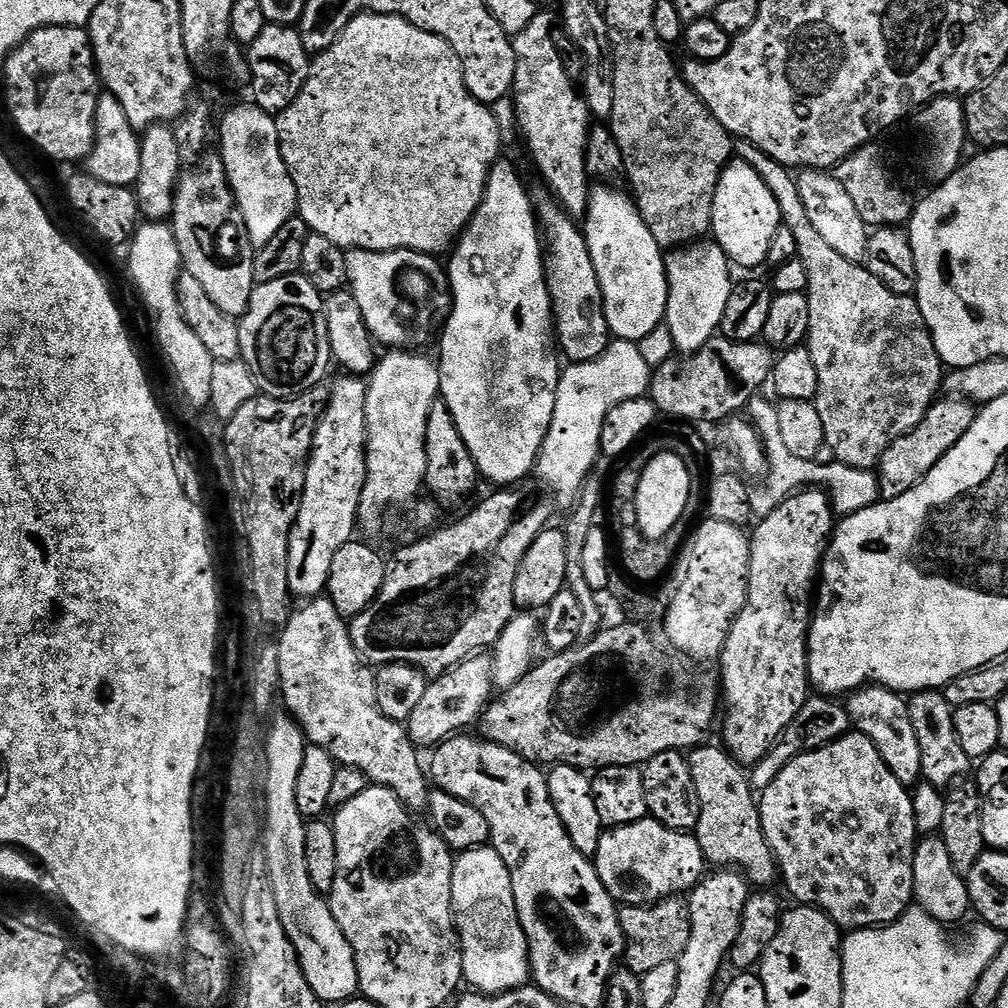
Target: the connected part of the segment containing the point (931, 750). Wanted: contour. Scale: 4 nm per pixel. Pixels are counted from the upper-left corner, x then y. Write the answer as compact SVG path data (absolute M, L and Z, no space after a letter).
M925 690L911 693L908 709L914 734L918 737L918 746L922 750L923 783L939 790L947 790L953 784L963 781L967 777L964 775L973 771L974 761L958 742L958 734L954 731L954 710L950 702L946 702L943 691Z

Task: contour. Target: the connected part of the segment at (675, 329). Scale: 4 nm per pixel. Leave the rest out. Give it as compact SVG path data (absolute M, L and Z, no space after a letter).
M697 242L681 249L671 251L665 257L665 268L668 280L668 302L665 325L671 332L673 347L682 354L700 351L702 346L712 339L720 327L727 299L732 293L734 278L730 276L732 266L728 256L715 242Z

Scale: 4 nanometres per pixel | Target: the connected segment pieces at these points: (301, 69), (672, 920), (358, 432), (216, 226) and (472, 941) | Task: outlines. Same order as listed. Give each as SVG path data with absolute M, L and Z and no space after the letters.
M268 23L262 34L258 34L258 38L247 45L246 55L252 71L251 99L256 107L273 114L286 111L298 98L310 67L310 53L306 46L302 46L299 31L287 24Z
M683 899L661 900L655 906L624 906L619 909L620 926L624 931L623 963L632 972L643 974L680 959L690 938L688 906Z
M344 374L336 385L331 385L328 393L328 404L324 407L324 412L320 415L320 420L316 423L316 433L312 439L312 453L308 455L308 469L306 470L306 486L302 494L302 502L298 510L298 518L294 522L292 532L290 534L290 554L288 555L288 591L293 597L304 596L300 598L316 598L327 589L328 579L330 578L330 566L334 562L334 554L338 550L342 550L342 546L346 546L348 541L353 539L354 533L358 528L358 517L360 514L360 499L362 498L362 490L366 482L366 398L368 397L367 383L361 377L356 375Z
M219 155L205 156L199 166L189 167L181 175L170 227L178 242L183 271L194 274L194 278L198 278L198 282L206 289L207 296L214 301L214 306L218 306L222 314L233 318L246 314L252 291L257 286L252 265L253 253L247 247L238 249L233 256L219 256L216 253L216 243L231 230L232 223L237 223L237 220L236 199Z
M492 847L472 848L455 857L452 866L452 914L456 918L456 930L460 934L463 983L469 989L486 996L501 996L503 992L513 992L515 988L523 988L529 983L532 963L528 957L526 934L522 930L522 922L518 922L518 910L514 906L510 870L506 870L506 862L502 862L502 858Z

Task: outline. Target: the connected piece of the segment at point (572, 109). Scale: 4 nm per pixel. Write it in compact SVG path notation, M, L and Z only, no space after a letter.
M540 10L530 26L514 37L512 49L516 55L516 77L511 95L516 96L516 124L528 139L532 160L541 178L548 183L545 184L547 191L560 201L569 216L580 218L588 211L590 177L584 151L594 117L588 110L581 89L572 85L572 76L560 57L556 28L558 30L557 17Z

